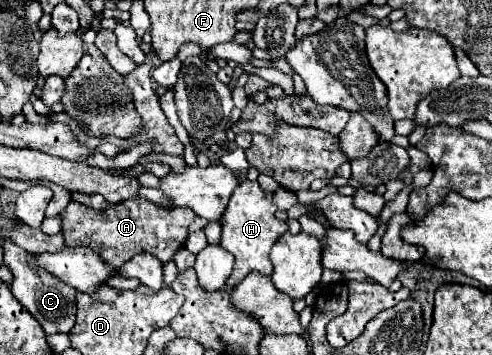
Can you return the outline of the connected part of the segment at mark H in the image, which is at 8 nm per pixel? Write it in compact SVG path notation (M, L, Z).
M244 179L240 187L232 193L232 199L224 211L222 219L222 247L230 251L236 257L236 265L232 275L228 277L226 285L236 287L250 271L258 271L262 275L272 275L272 263L270 263L270 249L276 243L276 239L288 231L288 225L278 221L276 217L276 207L272 203L272 193L264 193L258 185L258 181L248 181Z

